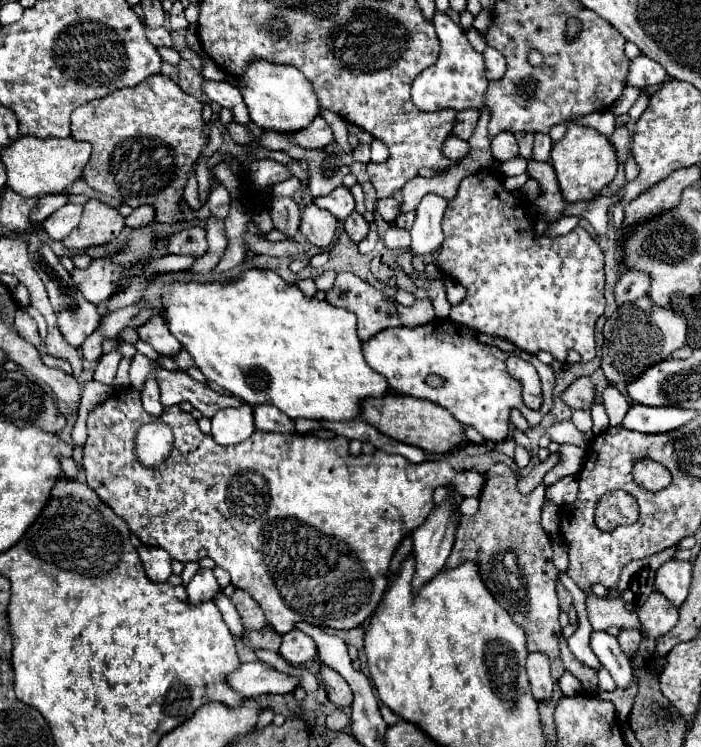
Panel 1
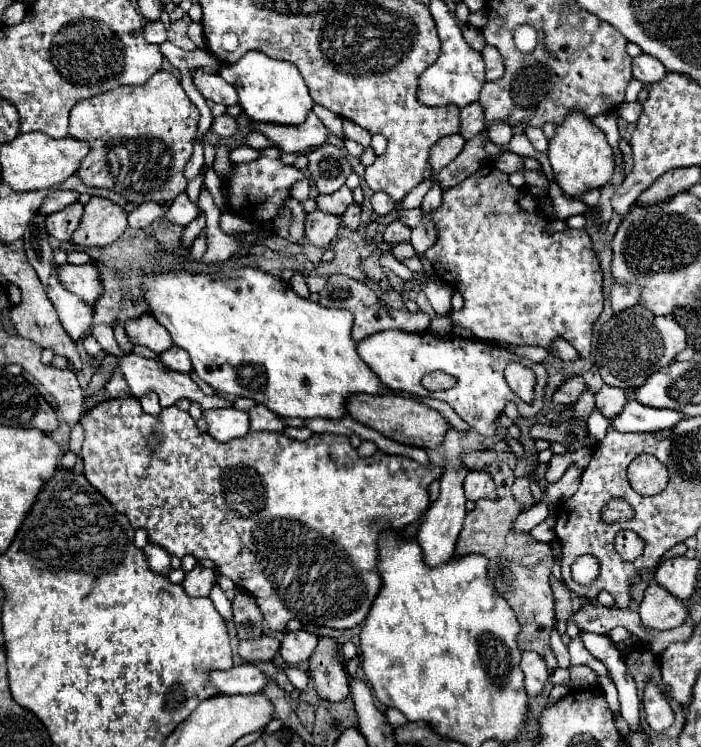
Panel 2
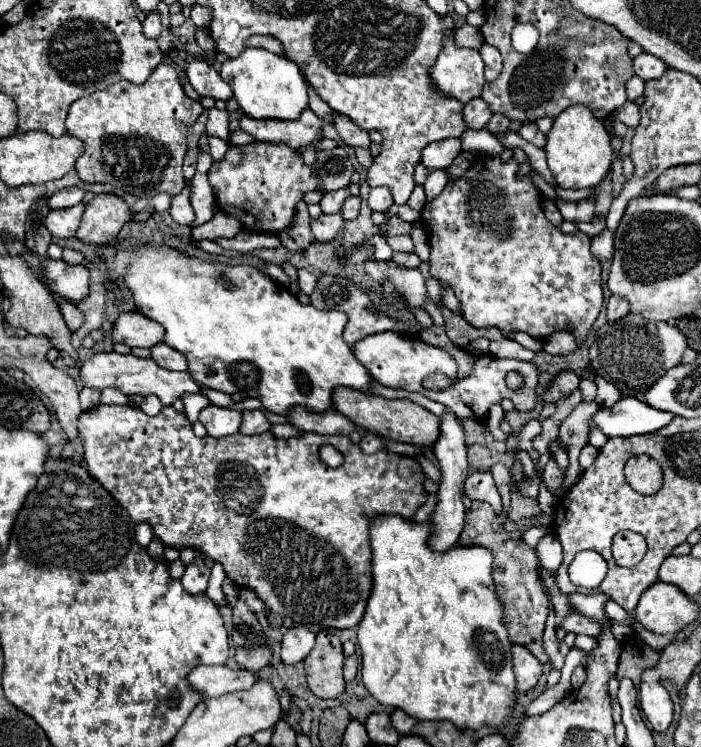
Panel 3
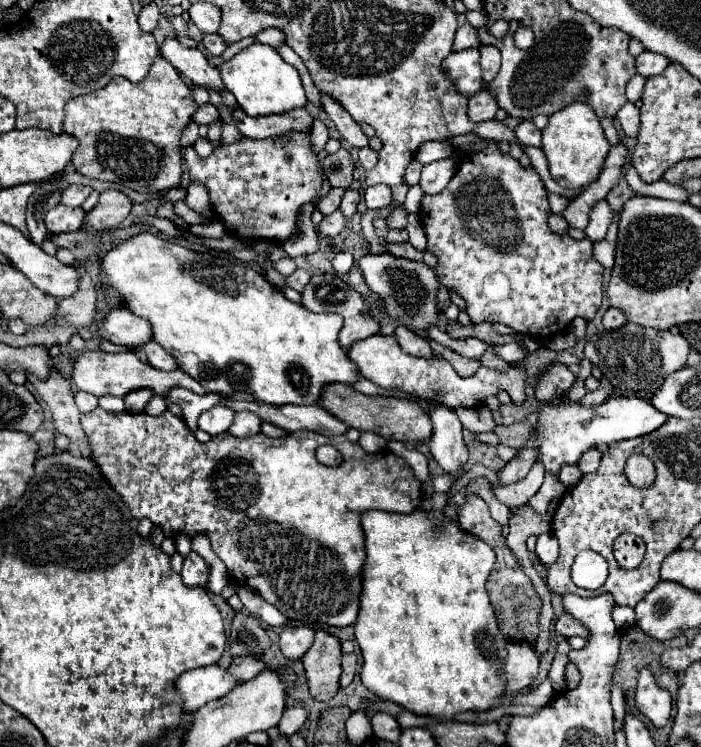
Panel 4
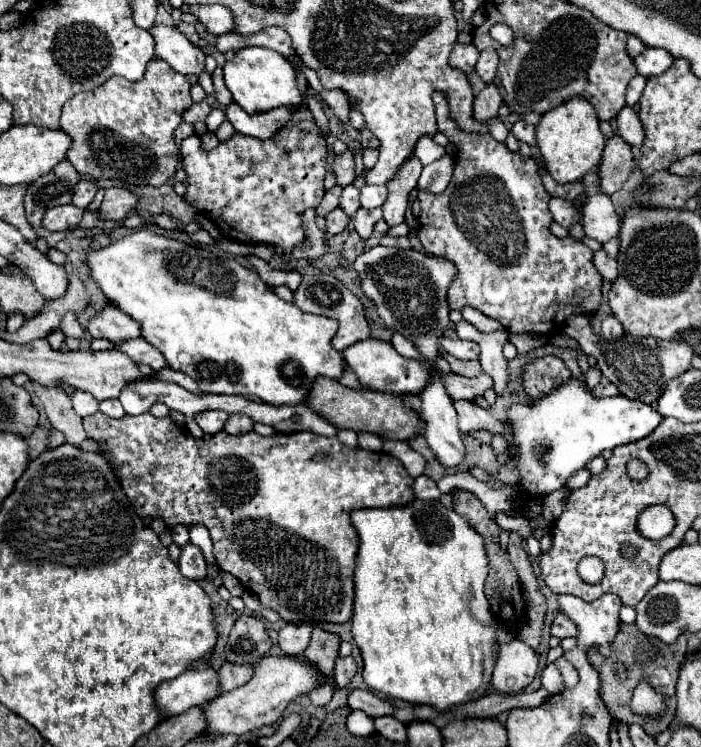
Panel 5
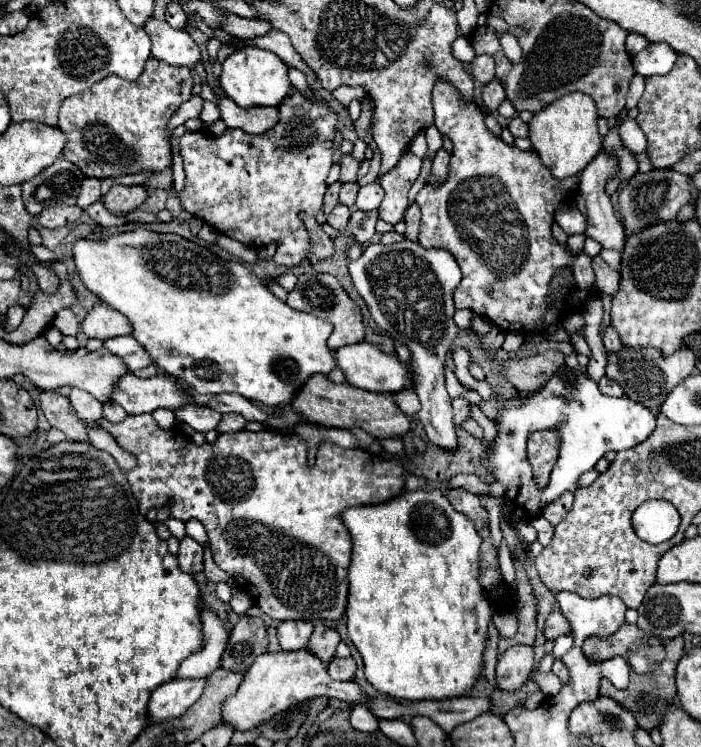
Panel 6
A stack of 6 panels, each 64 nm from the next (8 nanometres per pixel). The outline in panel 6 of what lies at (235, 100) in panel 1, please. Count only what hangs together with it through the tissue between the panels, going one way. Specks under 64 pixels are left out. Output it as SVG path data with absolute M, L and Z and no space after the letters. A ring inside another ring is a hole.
M156 16L146 20L144 30L152 40L152 56L156 60L188 68L200 62L200 50L186 30L174 30L168 22Z

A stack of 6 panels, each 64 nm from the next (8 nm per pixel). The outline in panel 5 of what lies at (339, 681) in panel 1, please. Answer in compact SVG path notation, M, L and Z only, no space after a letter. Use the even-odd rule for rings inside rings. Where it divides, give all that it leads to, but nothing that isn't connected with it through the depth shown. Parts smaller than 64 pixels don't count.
M314 628L304 658L308 658L332 680L332 668L334 668L334 660L338 658L338 646L340 646L340 638L336 634L326 632L322 628ZM328 684L314 688L312 694L310 694L312 706L326 706L326 704L332 700L332 694L334 694L334 690L332 690Z

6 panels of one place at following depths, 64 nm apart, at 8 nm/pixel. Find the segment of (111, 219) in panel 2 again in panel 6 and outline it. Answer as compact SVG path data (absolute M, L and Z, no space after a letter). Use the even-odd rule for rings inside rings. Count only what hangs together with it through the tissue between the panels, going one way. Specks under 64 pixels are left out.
M112 186L104 196L104 206L112 214L124 214L140 208L146 198L148 190L144 186Z

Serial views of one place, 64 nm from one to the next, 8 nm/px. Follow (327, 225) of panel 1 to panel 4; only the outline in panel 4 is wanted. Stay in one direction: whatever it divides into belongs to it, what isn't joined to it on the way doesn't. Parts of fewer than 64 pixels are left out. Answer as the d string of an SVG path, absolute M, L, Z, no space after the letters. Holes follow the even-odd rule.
M336 210L328 216L324 216L324 220L320 224L320 232L326 236L338 236L346 228L346 222L348 222L346 216L340 210Z

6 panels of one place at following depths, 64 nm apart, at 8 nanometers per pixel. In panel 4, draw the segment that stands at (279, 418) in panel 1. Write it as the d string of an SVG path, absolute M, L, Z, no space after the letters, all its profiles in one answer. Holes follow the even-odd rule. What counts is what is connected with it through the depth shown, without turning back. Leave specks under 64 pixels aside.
M236 412L234 414L234 422L230 426L230 434L232 436L254 436L260 432L260 424L262 420L258 416L252 416L252 412Z

